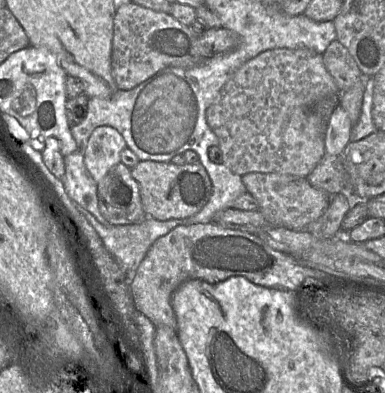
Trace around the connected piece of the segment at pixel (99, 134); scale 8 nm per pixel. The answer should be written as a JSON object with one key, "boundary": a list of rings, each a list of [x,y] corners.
{"boundary":[[[99,126],[91,133],[84,156],[88,173],[96,183],[121,162],[121,152],[127,147],[123,136],[113,127]]]}

